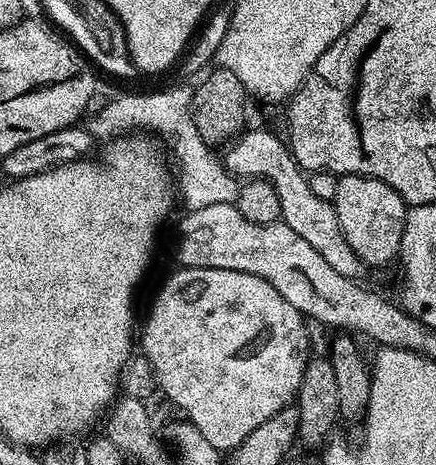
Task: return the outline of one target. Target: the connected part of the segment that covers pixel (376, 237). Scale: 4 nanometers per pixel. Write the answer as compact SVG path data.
M341 175L334 182L337 221L349 249L368 268L383 267L390 259L394 260L399 253L408 204L385 181L370 179L368 175Z

